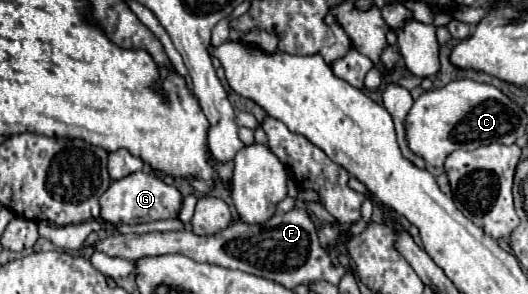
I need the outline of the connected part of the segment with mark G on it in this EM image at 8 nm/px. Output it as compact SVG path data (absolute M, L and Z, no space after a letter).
M137 171L123 179L117 179L109 185L105 195L101 197L101 217L109 223L147 223L159 219L179 217L183 207L183 195L175 185L167 185L163 179L153 175L151 171Z

